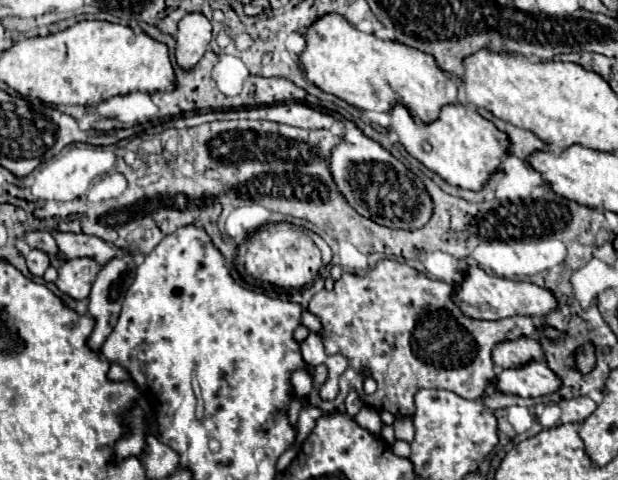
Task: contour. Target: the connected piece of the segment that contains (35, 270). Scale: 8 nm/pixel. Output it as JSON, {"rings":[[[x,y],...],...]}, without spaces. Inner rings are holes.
{"rings":[[[32,249],[32,251],[26,255],[26,265],[28,265],[28,269],[30,269],[32,275],[42,277],[44,271],[48,269],[48,265],[50,265],[48,253],[44,253],[44,251],[40,251],[40,249]]]}

